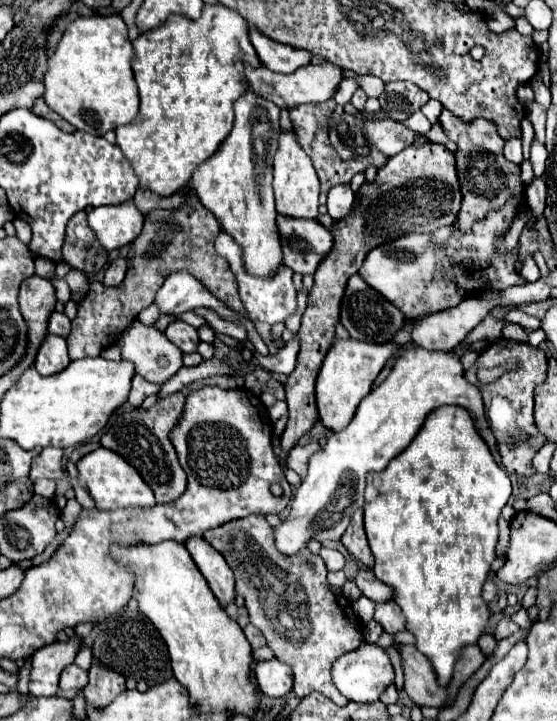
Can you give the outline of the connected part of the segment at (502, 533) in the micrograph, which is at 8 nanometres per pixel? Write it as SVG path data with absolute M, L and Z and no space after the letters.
M503 517L498 520L499 539L496 546L496 553L498 557L504 557L509 547L510 541L510 523Z

